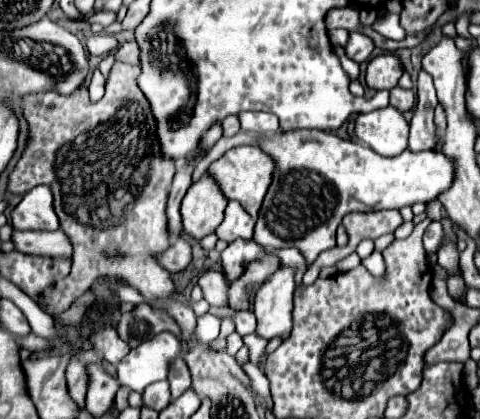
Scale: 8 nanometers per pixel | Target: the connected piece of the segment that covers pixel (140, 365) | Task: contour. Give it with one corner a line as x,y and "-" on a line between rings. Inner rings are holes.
160,332
156,336
152,336
150,340
142,342
138,348
132,348
118,364
118,370
116,370
116,376
118,376
118,382
130,390
136,390
136,392
142,392
148,384
152,382
158,382
158,380
166,380
166,374
168,374
168,364
172,358
180,356
180,340
170,334
170,332

